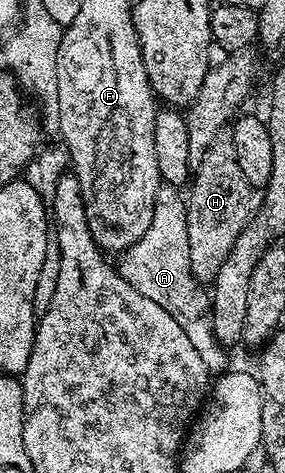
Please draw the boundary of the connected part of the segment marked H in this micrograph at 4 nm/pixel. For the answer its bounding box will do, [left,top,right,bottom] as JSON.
[186,129,258,284]

